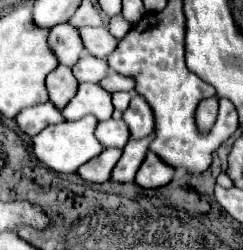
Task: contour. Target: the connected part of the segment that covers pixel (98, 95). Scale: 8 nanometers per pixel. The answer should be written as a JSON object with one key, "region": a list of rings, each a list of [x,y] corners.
{"region":[[[80,84],[76,96],[62,110],[66,120],[80,120],[82,116],[94,114],[100,122],[112,116],[112,94],[100,88],[100,84]]]}

